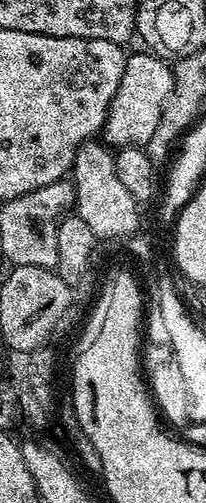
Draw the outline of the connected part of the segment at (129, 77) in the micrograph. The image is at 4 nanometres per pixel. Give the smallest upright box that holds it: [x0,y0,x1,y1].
[101,52,175,147]

